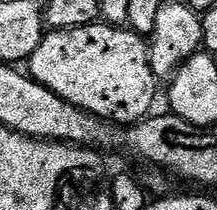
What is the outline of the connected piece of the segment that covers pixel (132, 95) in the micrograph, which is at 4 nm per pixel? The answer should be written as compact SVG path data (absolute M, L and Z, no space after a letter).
M105 21L67 31L51 30L32 53L28 74L82 111L115 125L141 123L151 114L152 99L160 90L152 73L147 40L125 26Z

